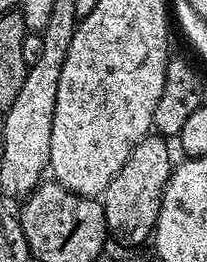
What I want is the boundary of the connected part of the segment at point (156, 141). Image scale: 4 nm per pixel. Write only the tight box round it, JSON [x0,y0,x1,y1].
[101,135,173,245]

